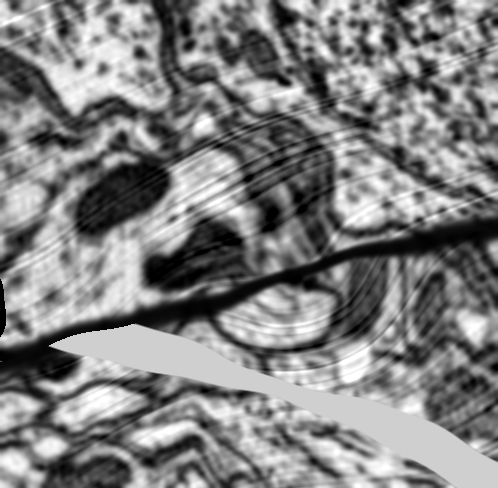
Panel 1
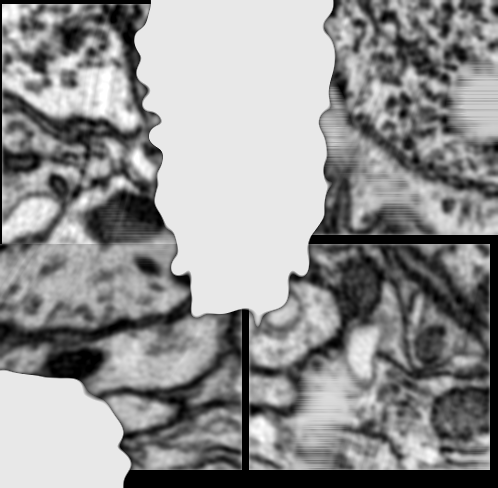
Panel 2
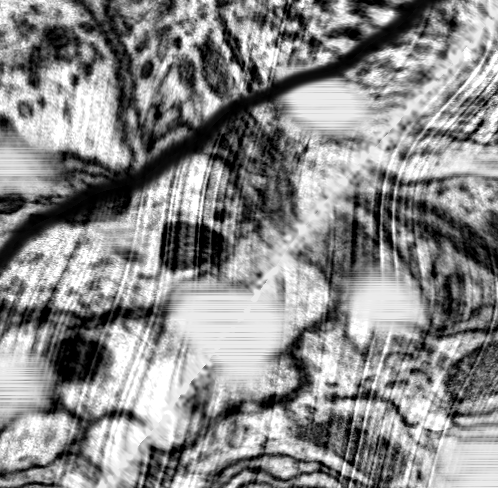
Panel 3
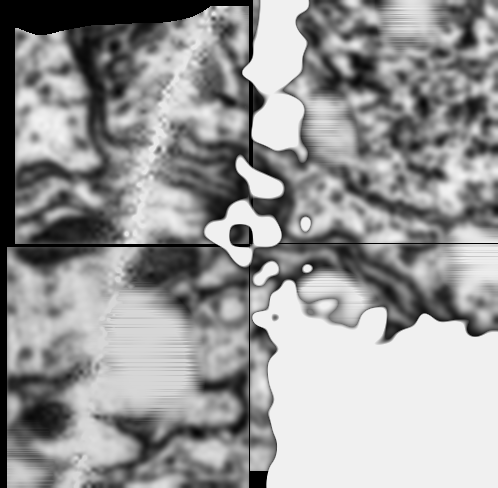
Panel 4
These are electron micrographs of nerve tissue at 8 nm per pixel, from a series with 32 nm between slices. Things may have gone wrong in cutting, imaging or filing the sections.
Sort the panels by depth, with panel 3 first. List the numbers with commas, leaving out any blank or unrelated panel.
3, 2, 4, 1

